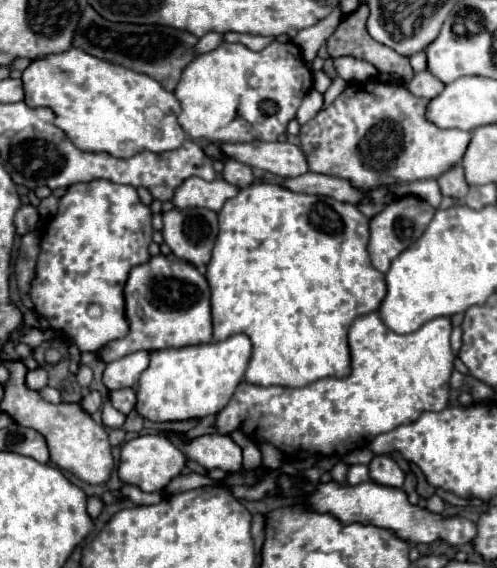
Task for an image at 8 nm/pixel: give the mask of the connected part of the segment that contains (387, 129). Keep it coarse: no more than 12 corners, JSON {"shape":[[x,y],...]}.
{"shape":[[350,84],[302,126],[310,172],[438,178],[472,134],[402,84]]}

